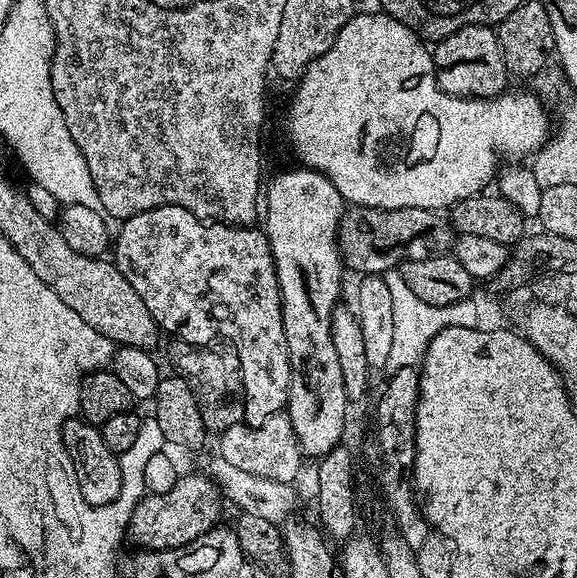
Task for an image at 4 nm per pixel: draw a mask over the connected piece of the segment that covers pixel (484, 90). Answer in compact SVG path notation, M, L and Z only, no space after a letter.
M470 25L439 40L432 51L432 64L440 89L448 95L455 95L457 99L491 101L497 98L505 90L503 87L510 82L500 42L491 26Z

